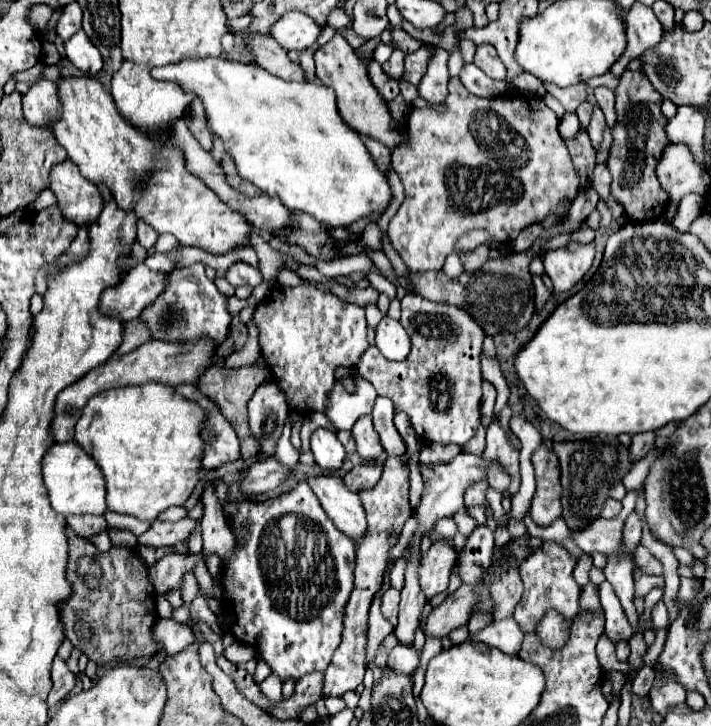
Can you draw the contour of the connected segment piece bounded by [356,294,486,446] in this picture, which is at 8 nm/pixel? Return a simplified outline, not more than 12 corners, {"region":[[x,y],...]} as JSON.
{"region":[[402,298],[412,350],[356,370],[428,442],[480,424],[484,330],[460,308]]}

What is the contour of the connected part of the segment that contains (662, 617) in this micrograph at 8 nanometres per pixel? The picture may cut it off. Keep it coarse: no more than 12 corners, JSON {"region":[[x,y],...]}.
{"region":[[658,602],[652,610],[652,626],[668,630],[670,618],[664,602]]}

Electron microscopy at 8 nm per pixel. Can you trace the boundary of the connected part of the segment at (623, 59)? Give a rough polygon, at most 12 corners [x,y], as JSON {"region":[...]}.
{"region":[[636,2],[626,16],[626,50],[614,62],[620,78],[630,60],[660,44],[652,8]]}

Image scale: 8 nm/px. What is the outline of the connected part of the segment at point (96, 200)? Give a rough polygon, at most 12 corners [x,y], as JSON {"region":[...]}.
{"region":[[70,160],[52,168],[50,190],[78,226],[104,208],[98,188]]}

